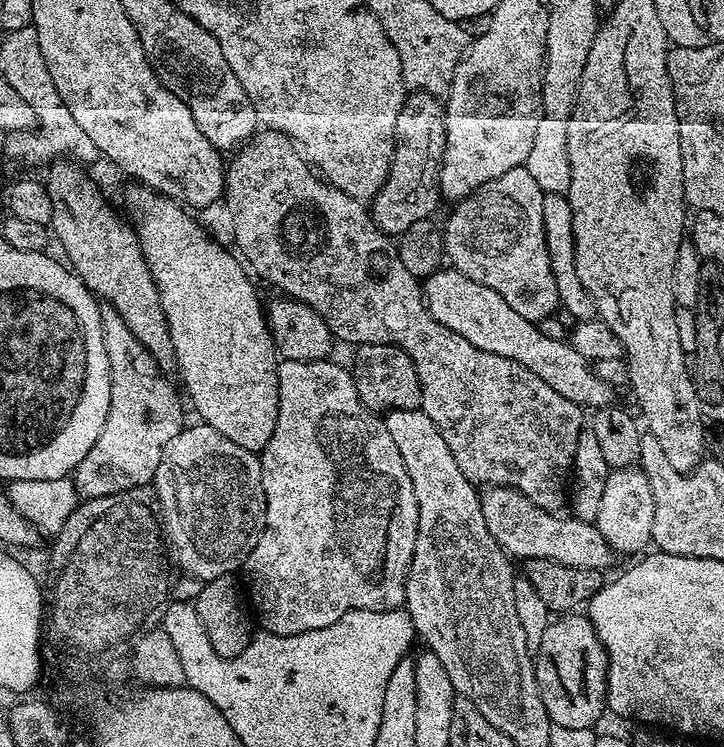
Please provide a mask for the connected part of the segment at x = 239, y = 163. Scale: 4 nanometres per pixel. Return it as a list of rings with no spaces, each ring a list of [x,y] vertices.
[[[257,131],[256,135],[243,145],[232,158],[233,160],[230,160],[224,174],[223,199],[228,200],[228,212],[232,215],[232,236],[236,239],[237,246],[240,247],[241,253],[239,252],[239,255],[246,261],[247,267],[257,277],[260,275],[262,279],[269,280],[274,287],[281,288],[284,291],[281,293],[285,297],[301,300],[306,306],[313,308],[326,322],[326,326],[337,341],[345,340],[346,343],[352,344],[351,346],[393,344],[406,354],[410,354],[410,358],[414,362],[414,370],[418,370],[418,382],[422,386],[420,408],[430,418],[430,422],[434,422],[434,426],[438,426],[438,434],[442,434],[446,446],[450,446],[450,454],[454,454],[454,462],[458,462],[458,470],[462,470],[466,479],[477,486],[517,488],[526,498],[530,498],[530,502],[534,502],[534,506],[547,512],[559,513],[563,509],[560,507],[563,504],[565,507],[566,504],[566,485],[570,480],[574,450],[578,446],[578,438],[582,431],[582,425],[580,425],[582,409],[574,402],[562,398],[562,394],[558,394],[558,390],[550,390],[550,386],[546,386],[546,382],[542,382],[542,378],[538,378],[538,374],[530,374],[530,370],[526,370],[526,366],[518,366],[518,362],[514,362],[510,358],[502,358],[498,354],[478,350],[478,346],[470,346],[470,342],[466,342],[466,338],[462,338],[460,334],[454,334],[454,330],[446,330],[446,326],[442,326],[436,321],[428,313],[428,308],[424,304],[421,281],[410,275],[399,257],[397,241],[393,237],[387,236],[372,221],[371,211],[361,201],[350,198],[350,194],[338,190],[333,184],[321,179],[310,167],[307,159],[302,155],[301,149],[293,144],[283,132]]]

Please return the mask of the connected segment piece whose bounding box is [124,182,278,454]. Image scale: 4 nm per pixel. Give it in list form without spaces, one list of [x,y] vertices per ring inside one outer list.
[[[136,182],[131,186],[133,188],[124,196],[124,204],[132,215],[130,223],[140,239],[146,266],[150,266],[150,274],[158,286],[162,314],[166,314],[170,342],[174,342],[175,367],[180,368],[179,383],[182,388],[184,383],[183,391],[186,396],[188,391],[200,415],[197,417],[203,423],[218,430],[218,434],[230,442],[259,454],[266,442],[270,442],[270,434],[274,434],[274,422],[278,418],[278,353],[272,333],[268,331],[265,305],[262,300],[260,304],[260,296],[252,285],[253,277],[235,255],[232,257],[218,241],[211,240],[207,230],[192,220],[191,211],[142,183]]]

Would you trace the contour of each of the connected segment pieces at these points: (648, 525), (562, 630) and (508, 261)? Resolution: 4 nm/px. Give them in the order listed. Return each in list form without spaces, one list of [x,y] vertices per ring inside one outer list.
[[[639,467],[609,471],[606,491],[602,494],[602,502],[598,502],[598,514],[594,523],[602,538],[611,546],[613,553],[643,553],[652,544],[654,494],[650,494],[650,482]]]
[[[564,614],[559,618],[553,619],[548,625],[546,634],[542,634],[542,642],[539,648],[534,652],[534,663],[536,665],[536,681],[540,687],[540,697],[546,706],[546,714],[551,718],[553,724],[558,726],[570,726],[570,730],[582,730],[583,728],[592,728],[600,720],[600,715],[605,715],[606,701],[608,698],[608,656],[604,648],[600,645],[600,639],[593,632],[591,624],[588,623],[588,617],[584,614]]]
[[[527,167],[506,170],[502,178],[494,178],[494,182],[486,182],[478,190],[474,190],[465,200],[459,201],[456,208],[442,224],[444,254],[447,263],[457,272],[466,274],[466,278],[474,278],[474,282],[482,282],[482,286],[490,286],[490,290],[498,290],[502,298],[512,309],[518,310],[522,318],[533,322],[546,319],[561,307],[558,286],[551,272],[550,256],[543,232],[542,204],[545,193],[530,178]]]

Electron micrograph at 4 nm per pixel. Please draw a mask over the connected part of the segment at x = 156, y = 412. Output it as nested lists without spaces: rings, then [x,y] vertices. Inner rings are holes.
[[[110,306],[101,307],[100,321],[106,358],[110,362],[110,410],[106,414],[106,426],[102,426],[102,434],[98,434],[98,442],[90,446],[90,454],[82,458],[75,470],[77,493],[83,488],[105,492],[122,488],[106,484],[128,486],[146,480],[152,470],[158,468],[158,462],[162,462],[162,450],[166,450],[168,443],[186,426],[177,385],[172,385],[164,377],[167,375],[158,367],[146,346],[134,338],[130,326],[122,322],[118,310]]]

